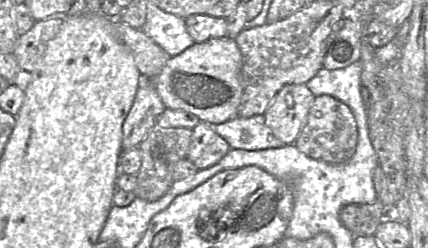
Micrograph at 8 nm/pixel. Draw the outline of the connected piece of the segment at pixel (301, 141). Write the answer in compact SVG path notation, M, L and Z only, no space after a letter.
M322 95L314 99L306 123L294 142L306 156L329 164L342 164L354 155L358 143L358 126L352 110L343 102Z

